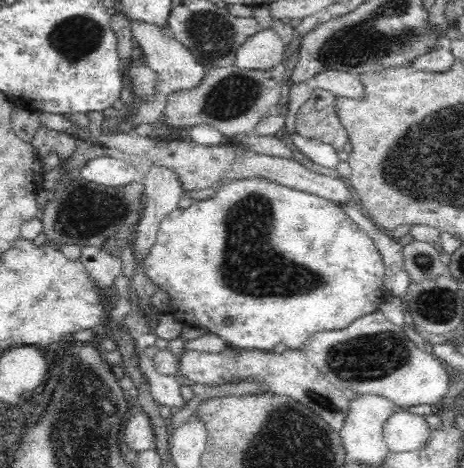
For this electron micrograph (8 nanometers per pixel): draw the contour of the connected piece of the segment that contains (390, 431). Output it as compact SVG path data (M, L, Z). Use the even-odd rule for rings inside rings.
M396 409L382 429L390 452L407 452L420 447L430 433L428 423L407 409Z

